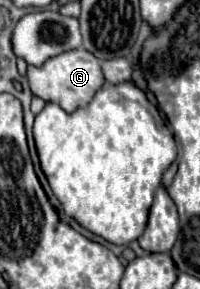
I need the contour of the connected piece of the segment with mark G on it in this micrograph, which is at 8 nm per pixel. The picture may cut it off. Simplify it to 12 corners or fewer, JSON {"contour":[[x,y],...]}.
{"contour":[[84,47],[28,67],[36,97],[66,113],[106,83]]}

